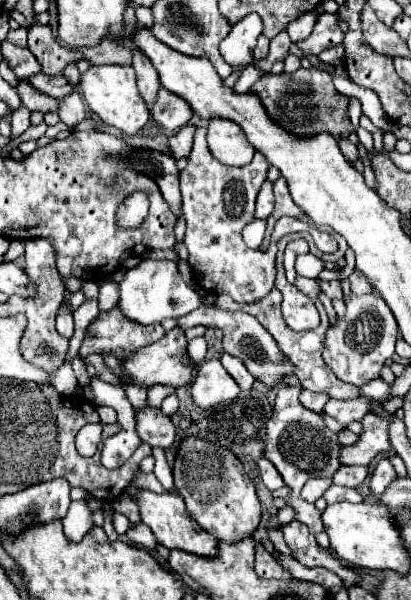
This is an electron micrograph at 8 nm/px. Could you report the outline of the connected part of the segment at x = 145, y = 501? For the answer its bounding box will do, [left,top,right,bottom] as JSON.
[136,489,216,557]

